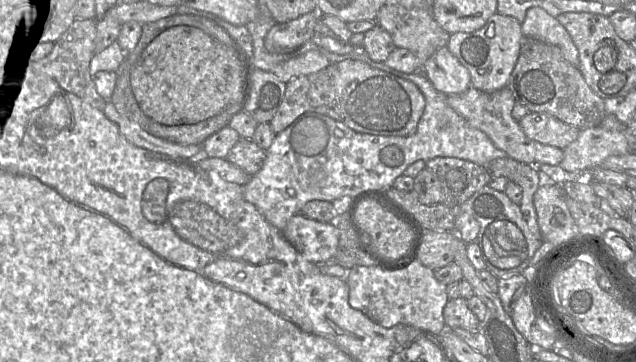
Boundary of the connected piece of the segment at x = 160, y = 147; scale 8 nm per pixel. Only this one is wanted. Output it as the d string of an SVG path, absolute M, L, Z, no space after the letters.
M107 101L104 111L105 116L116 123L122 135L133 145L145 148L170 158L198 158L202 155L201 145L183 145L155 137L137 123L121 115L111 101Z

